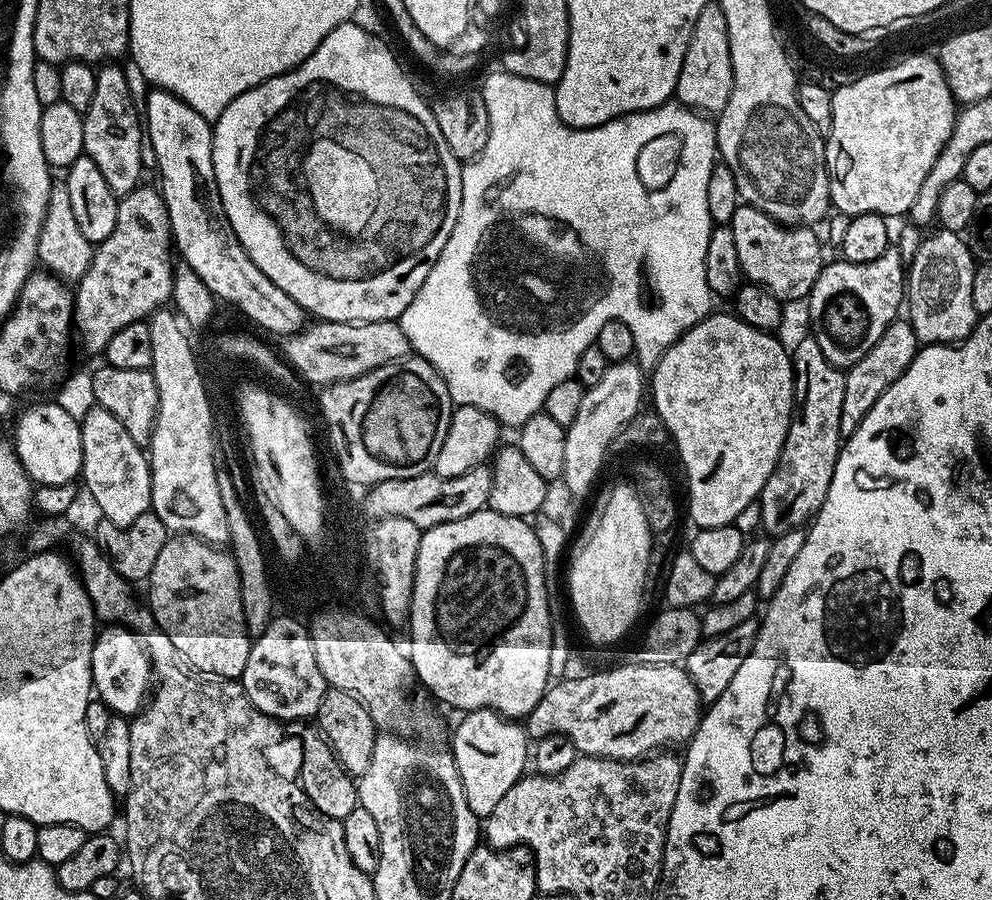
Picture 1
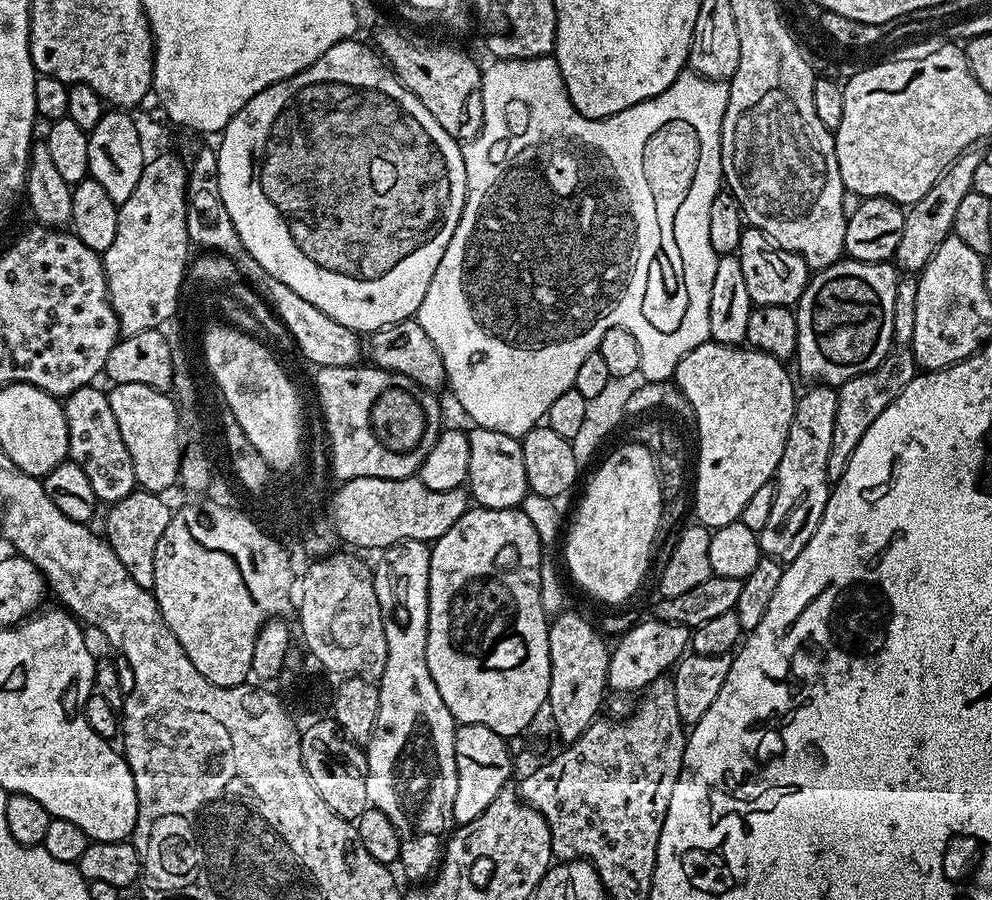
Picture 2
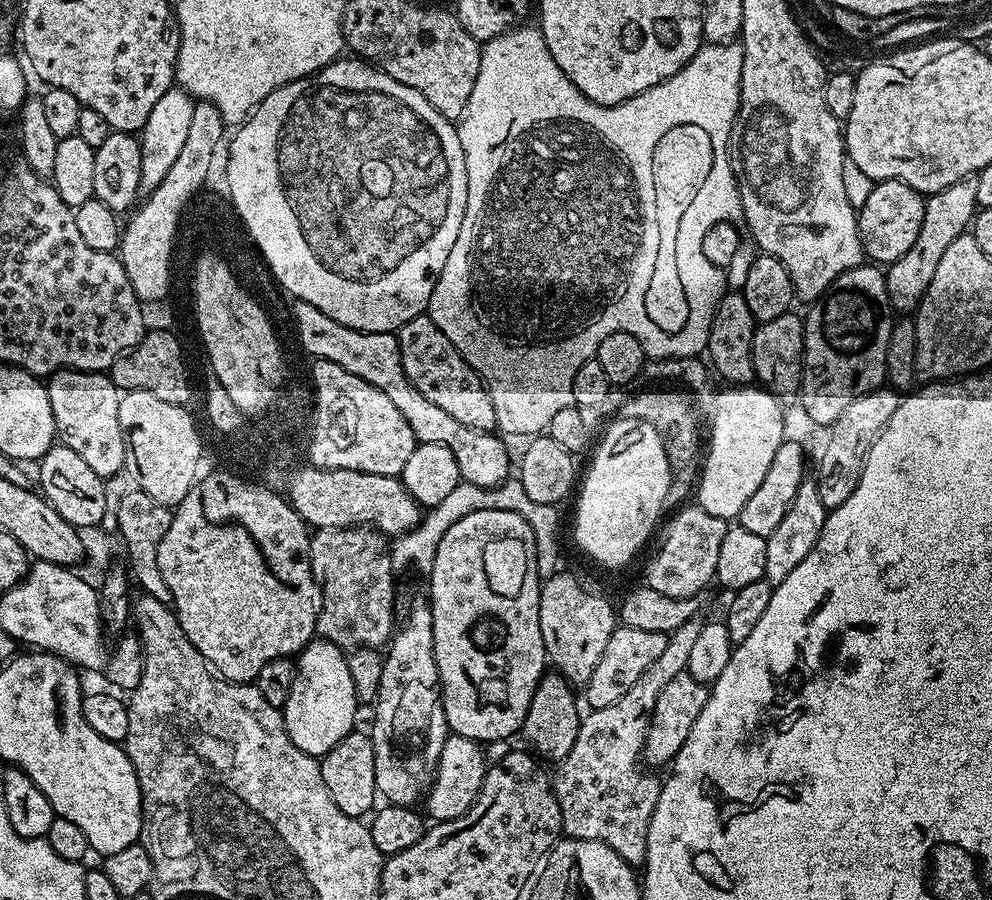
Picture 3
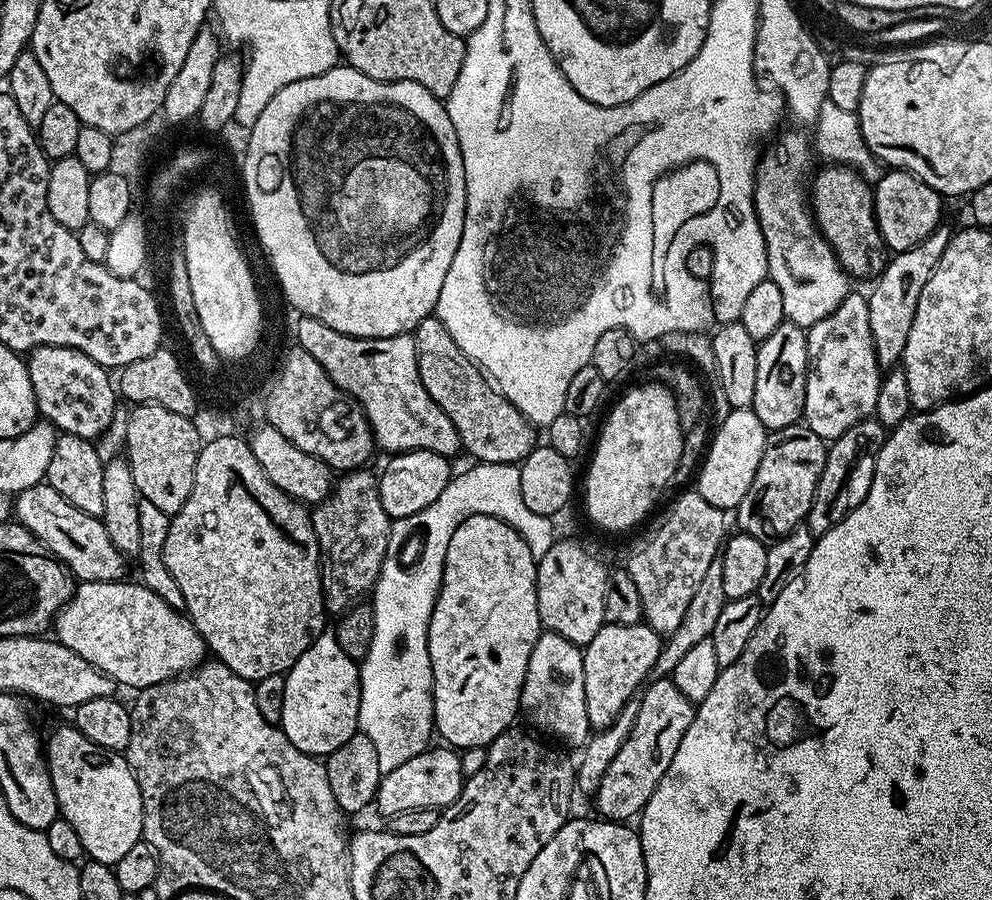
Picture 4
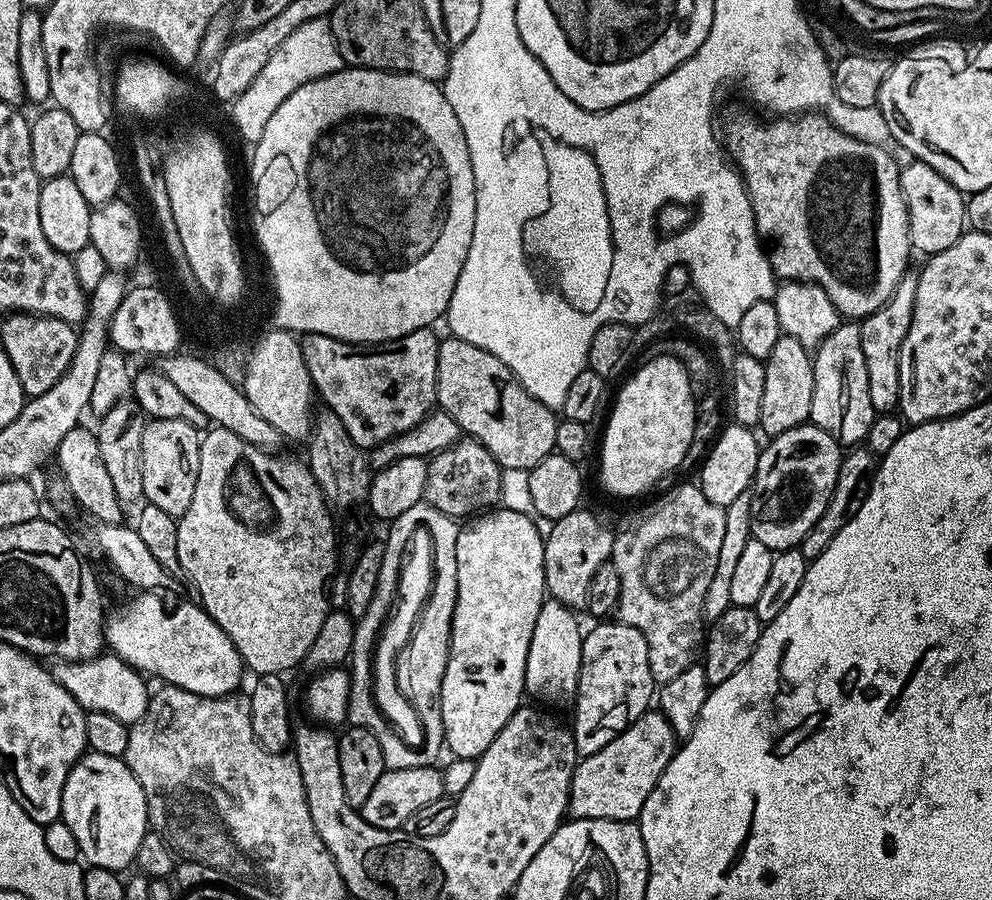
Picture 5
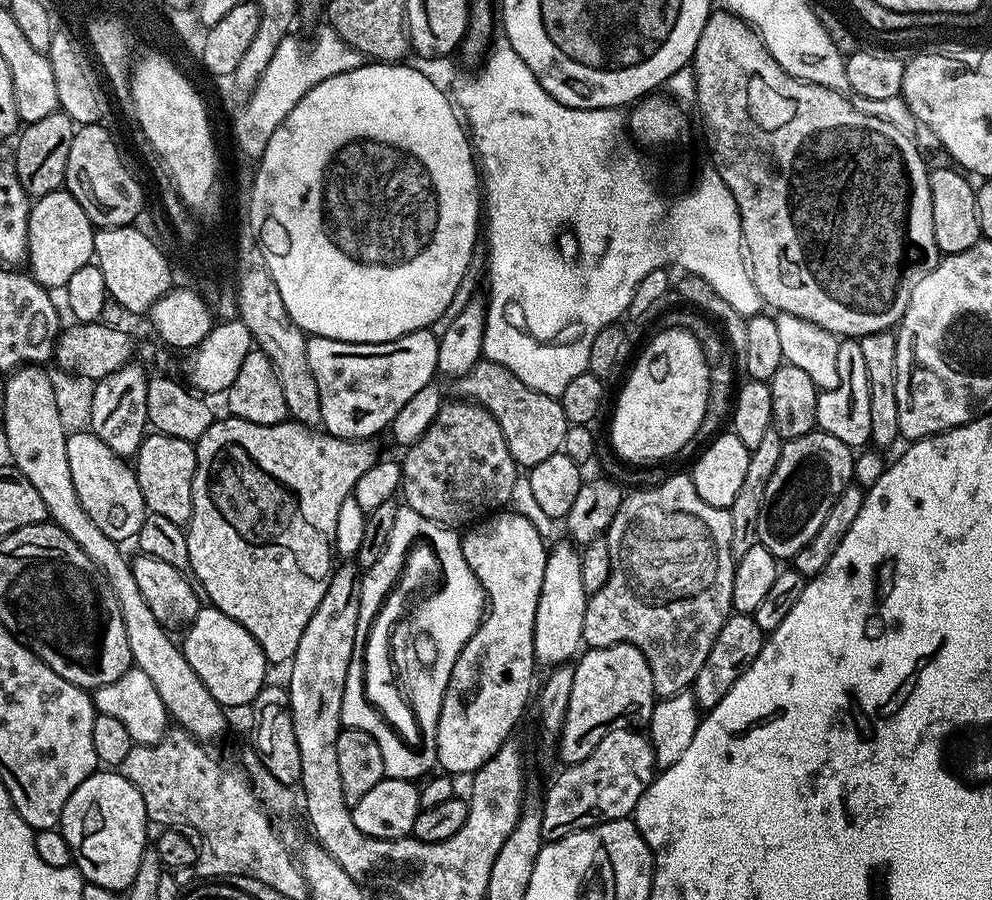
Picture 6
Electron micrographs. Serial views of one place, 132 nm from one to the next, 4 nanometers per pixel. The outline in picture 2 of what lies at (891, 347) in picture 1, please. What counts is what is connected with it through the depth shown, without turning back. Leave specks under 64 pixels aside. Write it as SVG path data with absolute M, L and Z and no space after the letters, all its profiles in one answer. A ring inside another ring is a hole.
M897 347L889 352L874 370L866 374L858 374L858 378L850 378L845 384L839 385L838 414L834 414L834 439L830 441L830 462L828 463L828 479L835 482L842 478L854 450L858 450L858 442L866 435L866 430L874 426L875 420L881 416L882 410L902 394L906 386L918 375L918 365L914 354L907 347Z

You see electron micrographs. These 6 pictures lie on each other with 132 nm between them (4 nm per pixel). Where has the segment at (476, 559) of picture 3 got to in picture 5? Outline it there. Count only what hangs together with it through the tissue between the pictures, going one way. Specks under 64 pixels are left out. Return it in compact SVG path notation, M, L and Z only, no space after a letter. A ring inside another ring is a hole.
M496 506L475 518L469 519L468 524L459 529L456 534L456 581L458 582L458 594L454 606L454 618L452 619L452 641L448 647L448 665L446 674L442 678L442 694L440 695L440 713L442 714L442 726L444 727L444 742L447 751L452 751L453 757L461 756L476 760L498 738L498 730L506 726L506 722L521 707L525 699L524 679L526 678L526 654L530 650L530 638L534 634L534 622L538 622L538 610L542 610L546 599L544 587L544 536L536 529L537 521L527 511L519 512L516 508L504 508Z

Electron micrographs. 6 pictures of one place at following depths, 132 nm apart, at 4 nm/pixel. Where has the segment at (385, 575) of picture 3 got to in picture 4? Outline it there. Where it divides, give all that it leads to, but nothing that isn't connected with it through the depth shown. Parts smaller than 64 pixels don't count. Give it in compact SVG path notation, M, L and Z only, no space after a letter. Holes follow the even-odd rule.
M352 470L335 481L327 498L311 509L316 541L320 547L320 581L329 613L347 612L373 591L386 558L392 520L382 510L380 481L368 470Z

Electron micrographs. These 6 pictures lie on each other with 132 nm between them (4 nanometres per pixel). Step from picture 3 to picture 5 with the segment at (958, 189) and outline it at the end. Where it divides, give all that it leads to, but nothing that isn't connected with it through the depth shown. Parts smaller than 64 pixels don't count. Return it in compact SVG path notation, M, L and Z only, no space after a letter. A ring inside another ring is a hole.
M905 274L894 286L894 294L874 314L859 321L862 334L862 354L866 357L866 382L870 382L870 402L876 413L896 412L900 406L900 359L902 358L902 342L906 342L906 334L910 330L910 318L914 318L914 298L918 298L918 275Z

